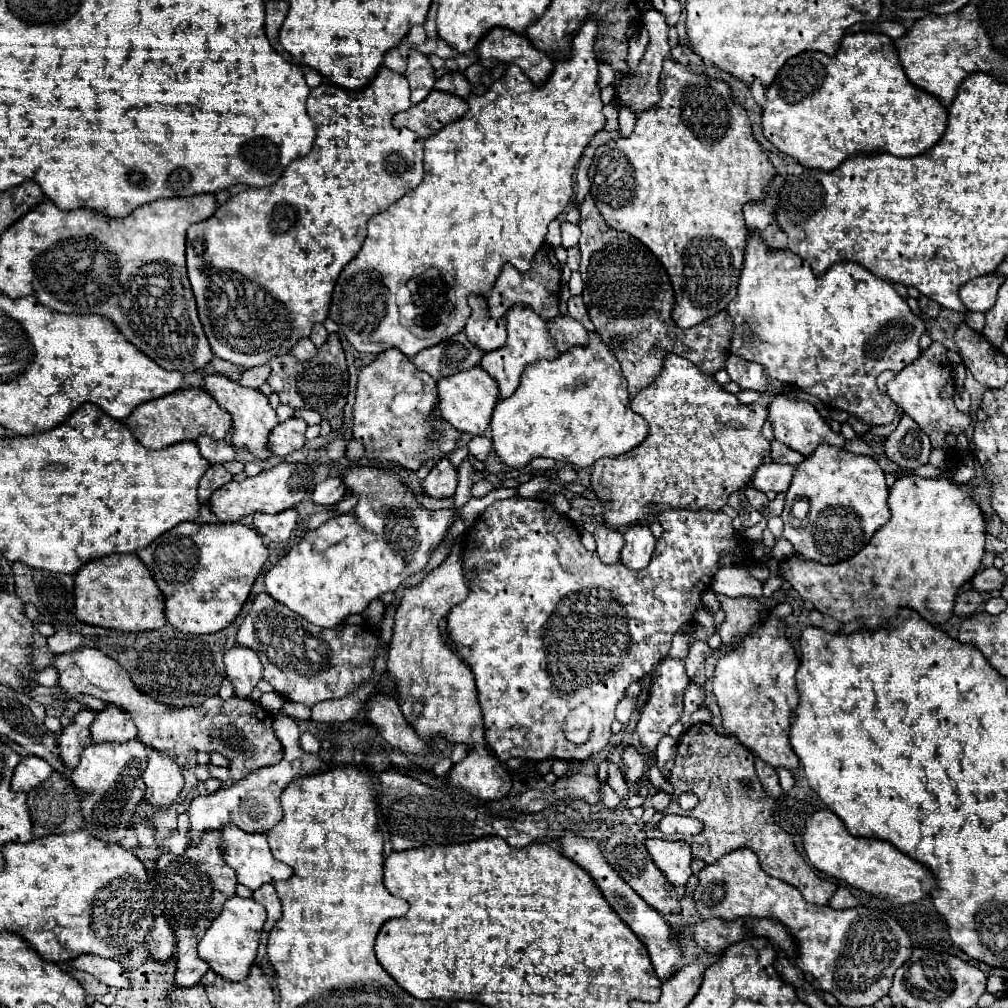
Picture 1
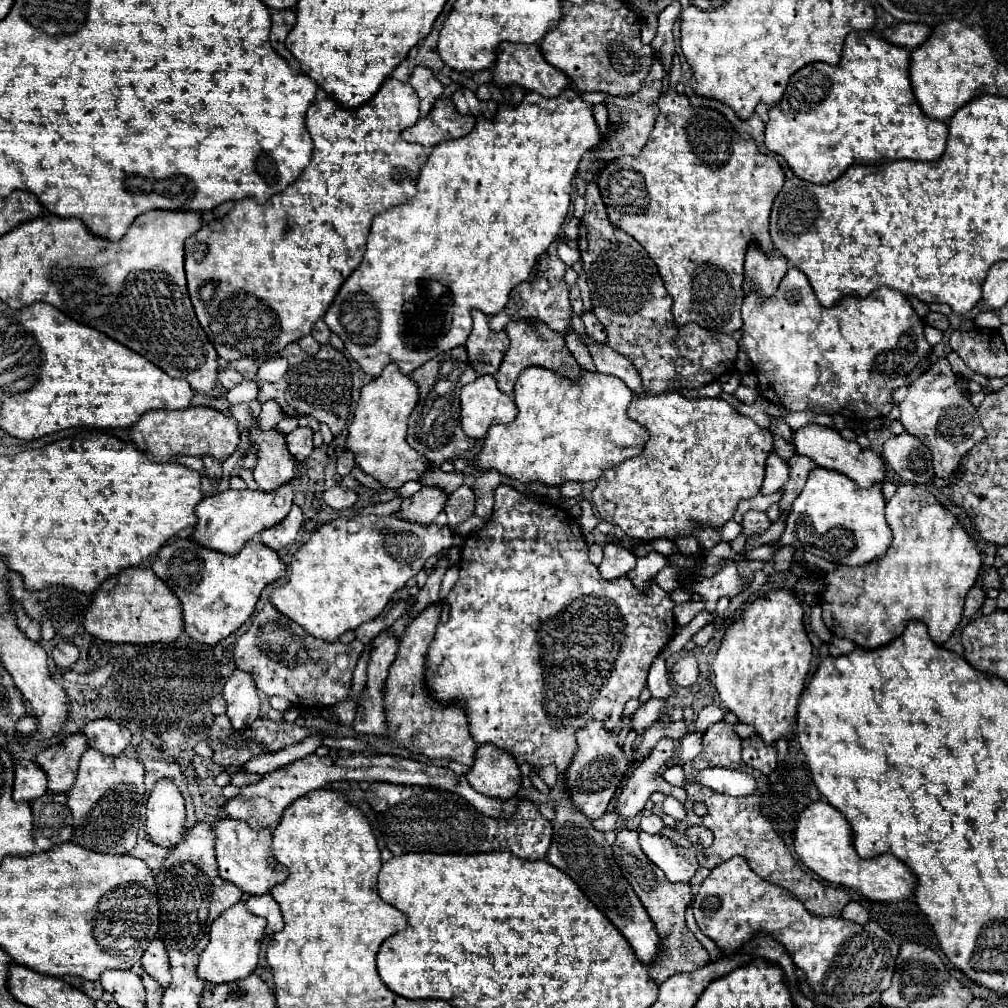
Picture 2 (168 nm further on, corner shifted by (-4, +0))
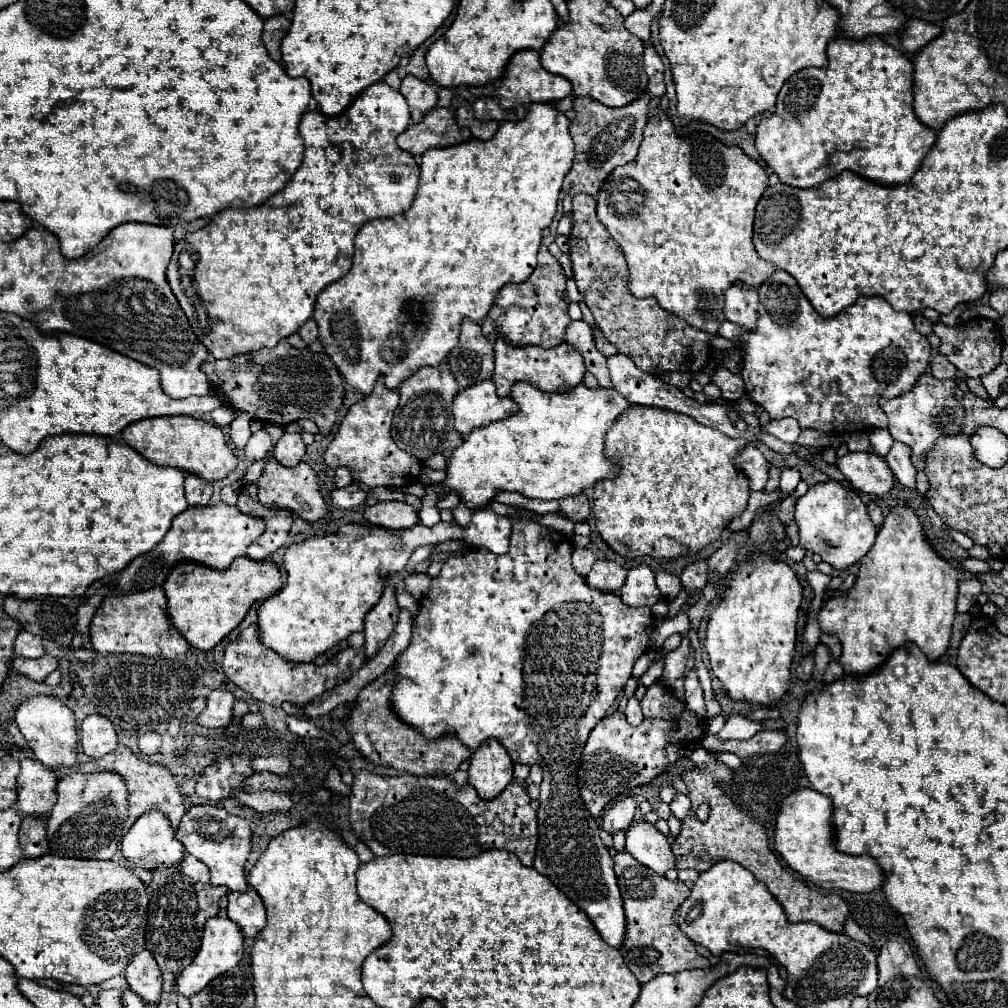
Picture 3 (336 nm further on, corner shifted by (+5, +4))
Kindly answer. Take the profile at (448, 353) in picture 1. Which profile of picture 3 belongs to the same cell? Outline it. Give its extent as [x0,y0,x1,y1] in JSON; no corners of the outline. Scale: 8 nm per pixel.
[392,361,464,461]

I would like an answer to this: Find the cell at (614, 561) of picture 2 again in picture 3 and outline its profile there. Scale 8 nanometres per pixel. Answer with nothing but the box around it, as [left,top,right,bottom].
[586,559,626,593]

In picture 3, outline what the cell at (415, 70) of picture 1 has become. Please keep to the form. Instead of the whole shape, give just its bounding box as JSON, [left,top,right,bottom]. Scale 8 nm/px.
[400,75,438,123]

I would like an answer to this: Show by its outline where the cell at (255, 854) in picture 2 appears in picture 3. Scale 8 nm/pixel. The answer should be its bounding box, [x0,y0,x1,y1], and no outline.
[176,805,250,891]

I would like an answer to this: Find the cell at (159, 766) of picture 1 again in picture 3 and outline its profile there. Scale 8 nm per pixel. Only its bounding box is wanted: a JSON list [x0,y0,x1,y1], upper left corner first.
[118,811,184,871]

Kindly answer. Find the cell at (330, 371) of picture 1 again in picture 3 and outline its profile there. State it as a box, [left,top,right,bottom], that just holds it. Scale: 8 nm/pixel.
[202,339,344,435]

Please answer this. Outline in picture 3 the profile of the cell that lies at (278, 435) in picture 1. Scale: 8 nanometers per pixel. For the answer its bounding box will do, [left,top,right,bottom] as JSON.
[274,433,306,467]

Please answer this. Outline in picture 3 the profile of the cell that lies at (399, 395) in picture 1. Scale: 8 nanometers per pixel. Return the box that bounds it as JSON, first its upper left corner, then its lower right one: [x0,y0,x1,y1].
[324,377,422,489]

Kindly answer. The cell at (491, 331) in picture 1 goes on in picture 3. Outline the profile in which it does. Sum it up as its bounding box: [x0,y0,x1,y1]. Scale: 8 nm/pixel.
[448,319,494,389]

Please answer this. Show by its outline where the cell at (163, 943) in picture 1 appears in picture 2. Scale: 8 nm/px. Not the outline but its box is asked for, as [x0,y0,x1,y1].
[141,937,171,987]

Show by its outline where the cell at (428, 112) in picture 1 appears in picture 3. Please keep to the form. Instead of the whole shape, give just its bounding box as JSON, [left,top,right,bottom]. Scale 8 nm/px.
[398,107,470,157]

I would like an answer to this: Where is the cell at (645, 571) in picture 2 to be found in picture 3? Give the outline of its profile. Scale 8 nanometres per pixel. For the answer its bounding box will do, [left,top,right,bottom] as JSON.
[620,565,662,607]

